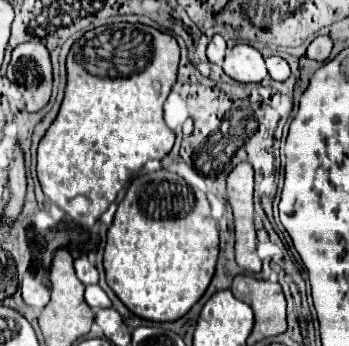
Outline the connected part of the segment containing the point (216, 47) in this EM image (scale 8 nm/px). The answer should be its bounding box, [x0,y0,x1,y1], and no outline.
[208,35,226,65]

